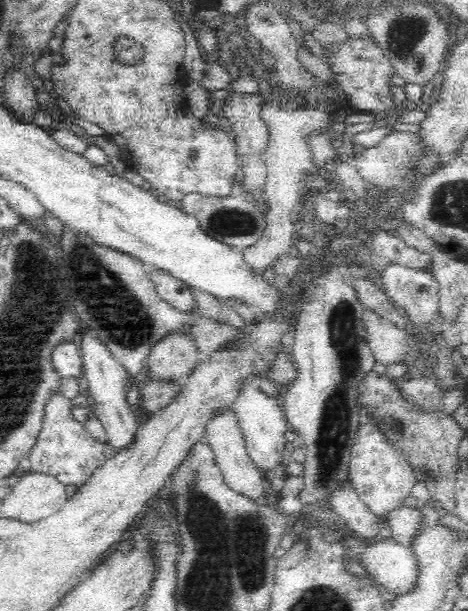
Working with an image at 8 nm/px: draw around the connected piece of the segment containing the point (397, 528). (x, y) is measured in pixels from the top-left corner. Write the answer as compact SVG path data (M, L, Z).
M394 507L388 511L383 517L381 524L392 530L391 539L396 543L408 546L408 542L412 540L414 534L417 533L418 512L417 508Z

